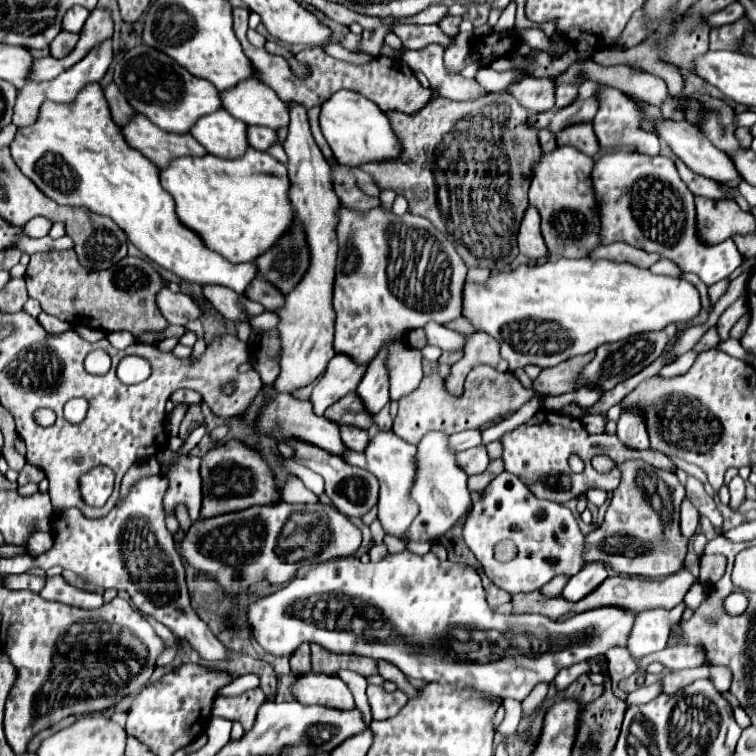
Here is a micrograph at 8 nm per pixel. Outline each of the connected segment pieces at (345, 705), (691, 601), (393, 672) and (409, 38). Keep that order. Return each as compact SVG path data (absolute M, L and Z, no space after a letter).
M307 672L301 674L301 680L295 680L293 694L301 704L325 706L335 710L353 710L355 700L347 684L339 676L315 674Z
M695 582L689 590L687 590L687 594L685 594L685 598L683 598L683 602L689 606L689 608L697 608L699 604L701 604L701 600L705 598L705 586L701 584L701 582Z
M379 660L377 664L379 664L379 674L381 674L385 680L395 682L397 688L399 688L399 690L405 690L405 694L407 694L409 698L415 698L415 696L417 696L417 690L419 690L419 688L413 686L397 666L393 666L391 662L385 662L385 660Z
M399 24L393 28L393 32L401 38L407 50L425 48L431 42L439 42L443 46L449 46L451 42L451 38L445 36L437 24Z

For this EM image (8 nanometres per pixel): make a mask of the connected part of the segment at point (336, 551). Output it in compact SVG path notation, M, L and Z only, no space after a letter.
M267 504L267 506L251 506L241 512L221 514L213 520L197 520L185 534L185 540L179 544L183 558L197 568L199 572L211 574L211 578L229 594L239 596L241 592L249 590L253 584L267 580L271 584L285 584L289 582L301 566L325 562L337 556L351 556L361 546L361 530L349 522L349 518L337 512L331 506L319 504Z

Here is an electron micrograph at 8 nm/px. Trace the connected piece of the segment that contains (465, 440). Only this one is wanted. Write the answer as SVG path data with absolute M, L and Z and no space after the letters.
M466 430L451 435L453 450L467 450L481 444L481 430Z

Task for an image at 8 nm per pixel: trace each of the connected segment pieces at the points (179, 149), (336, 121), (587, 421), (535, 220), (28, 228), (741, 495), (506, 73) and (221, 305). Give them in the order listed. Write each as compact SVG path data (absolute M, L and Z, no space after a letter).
M137 114L133 120L121 128L127 144L135 150L143 152L149 160L153 160L161 170L171 164L171 160L181 156L205 156L207 150L189 134L177 136L157 128L151 120Z
M341 90L331 96L329 102L321 106L321 132L331 146L335 158L343 166L361 166L369 162L395 162L399 160L403 146L391 128L391 122L385 112L377 108L371 100L357 92Z
M601 414L585 416L585 418L583 418L583 426L585 426L591 434L603 434L603 432L605 432L605 418L603 418Z
M529 206L529 210L525 212L525 220L521 224L517 242L519 242L521 254L525 254L531 260L541 260L549 256L545 240L541 236L541 228L539 228L539 212L533 206Z
M33 218L33 220L29 220L29 222L23 226L23 232L25 232L27 236L31 236L31 238L41 238L41 236L45 236L45 234L49 232L49 228L51 228L51 222L49 222L49 220Z
M735 476L729 484L729 492L731 492L731 502L729 502L729 508L731 510L739 510L739 506L745 502L745 482Z
M485 66L485 68L481 68L481 70L477 72L475 80L477 80L483 88L487 88L487 90L491 90L491 92L499 92L499 90L505 90L505 88L509 86L509 82L513 82L517 76L519 76L517 68L515 68L515 70L501 70L501 72L497 72L497 70Z
M205 286L203 292L205 292L207 300L231 322L245 322L251 326L249 318L255 318L263 312L261 304L257 304L245 296L239 296L233 290L223 288L223 286Z

